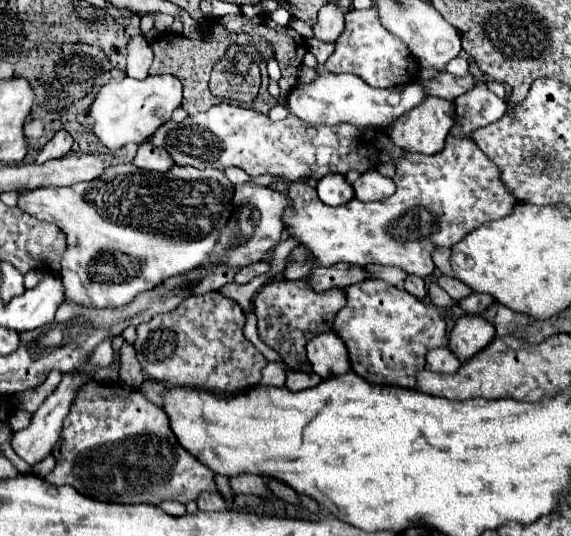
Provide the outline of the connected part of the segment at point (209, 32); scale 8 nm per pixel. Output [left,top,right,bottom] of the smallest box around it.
[149,19,279,117]

